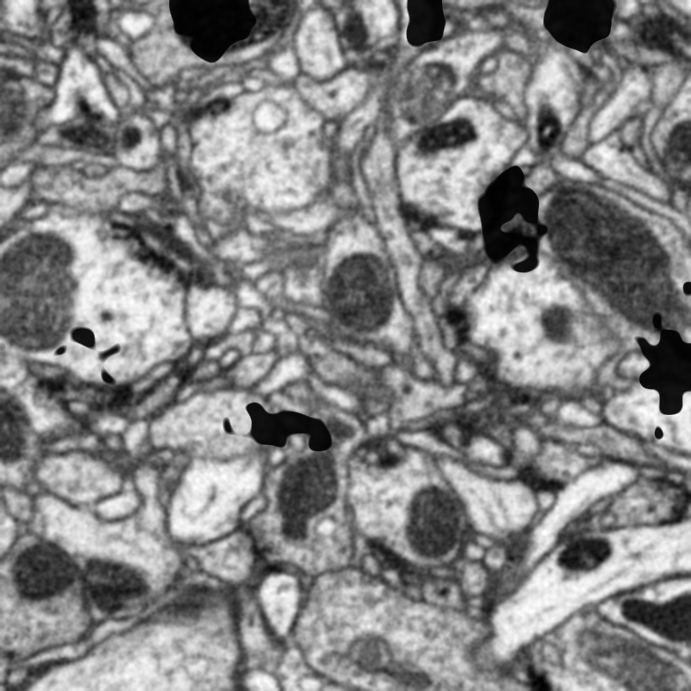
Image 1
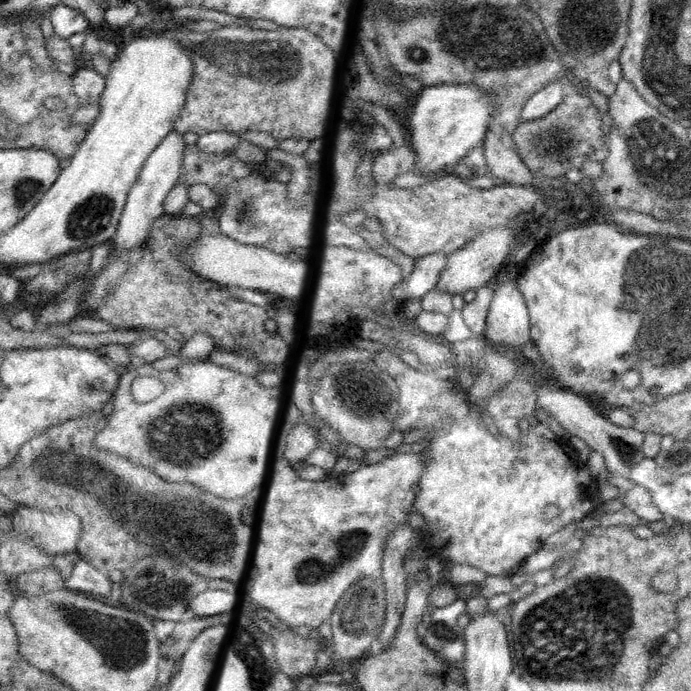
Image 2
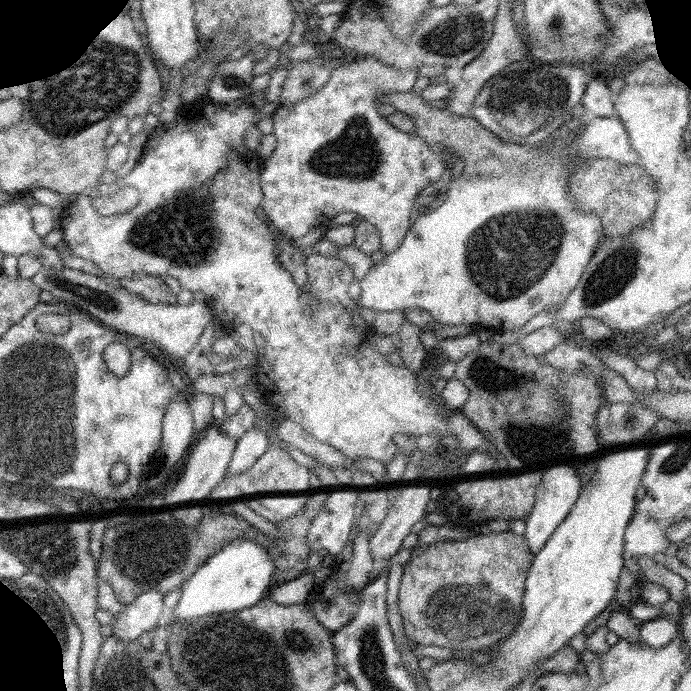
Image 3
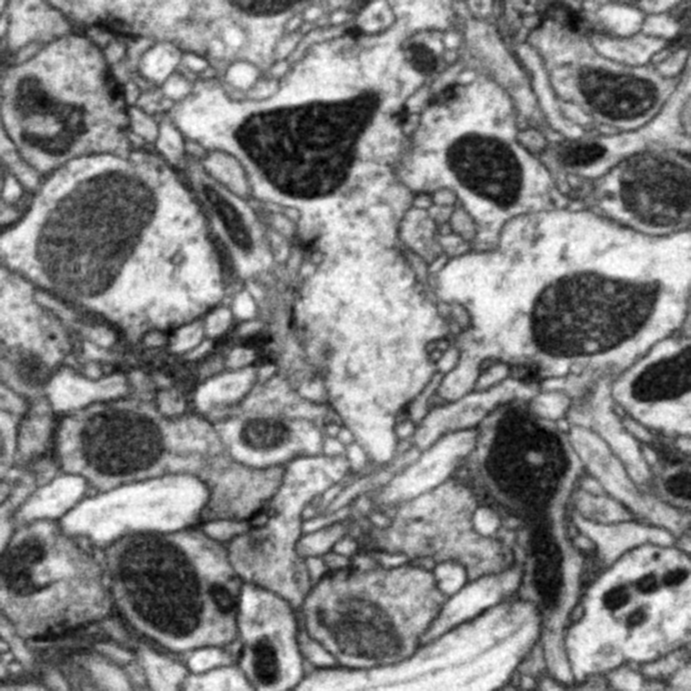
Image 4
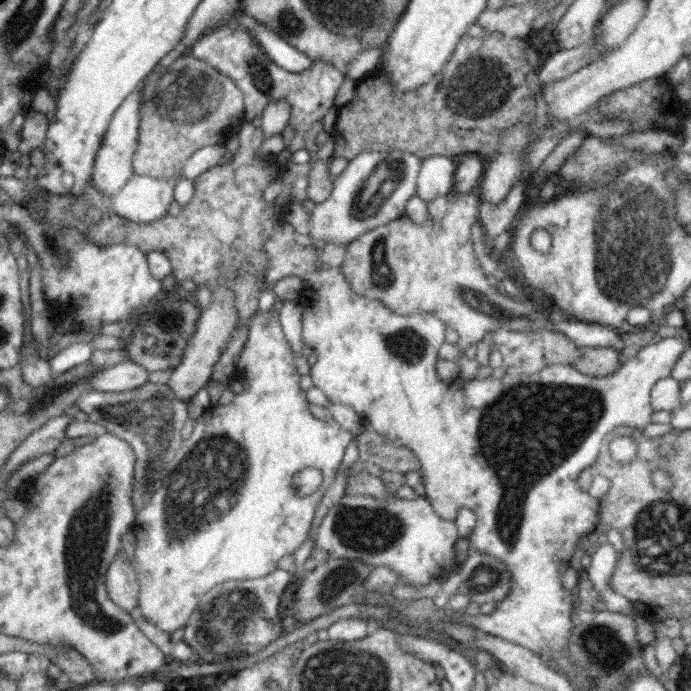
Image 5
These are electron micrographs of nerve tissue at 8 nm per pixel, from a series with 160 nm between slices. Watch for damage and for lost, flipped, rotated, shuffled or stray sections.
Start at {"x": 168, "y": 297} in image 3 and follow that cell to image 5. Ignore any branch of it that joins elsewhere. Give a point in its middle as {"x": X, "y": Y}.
{"x": 603, "y": 361}

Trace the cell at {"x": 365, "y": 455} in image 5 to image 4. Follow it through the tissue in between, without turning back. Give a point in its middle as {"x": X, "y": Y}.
{"x": 416, "y": 232}

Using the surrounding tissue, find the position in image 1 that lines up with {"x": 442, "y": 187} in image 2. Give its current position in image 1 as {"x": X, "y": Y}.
{"x": 215, "y": 462}

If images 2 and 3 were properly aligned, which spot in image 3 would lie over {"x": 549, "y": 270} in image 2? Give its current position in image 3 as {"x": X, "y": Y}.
{"x": 142, "y": 449}

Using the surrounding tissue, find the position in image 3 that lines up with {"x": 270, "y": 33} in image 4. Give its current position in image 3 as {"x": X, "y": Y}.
{"x": 105, "y": 139}

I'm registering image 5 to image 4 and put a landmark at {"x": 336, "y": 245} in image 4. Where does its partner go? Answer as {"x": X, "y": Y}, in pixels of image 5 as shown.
{"x": 442, "y": 376}

